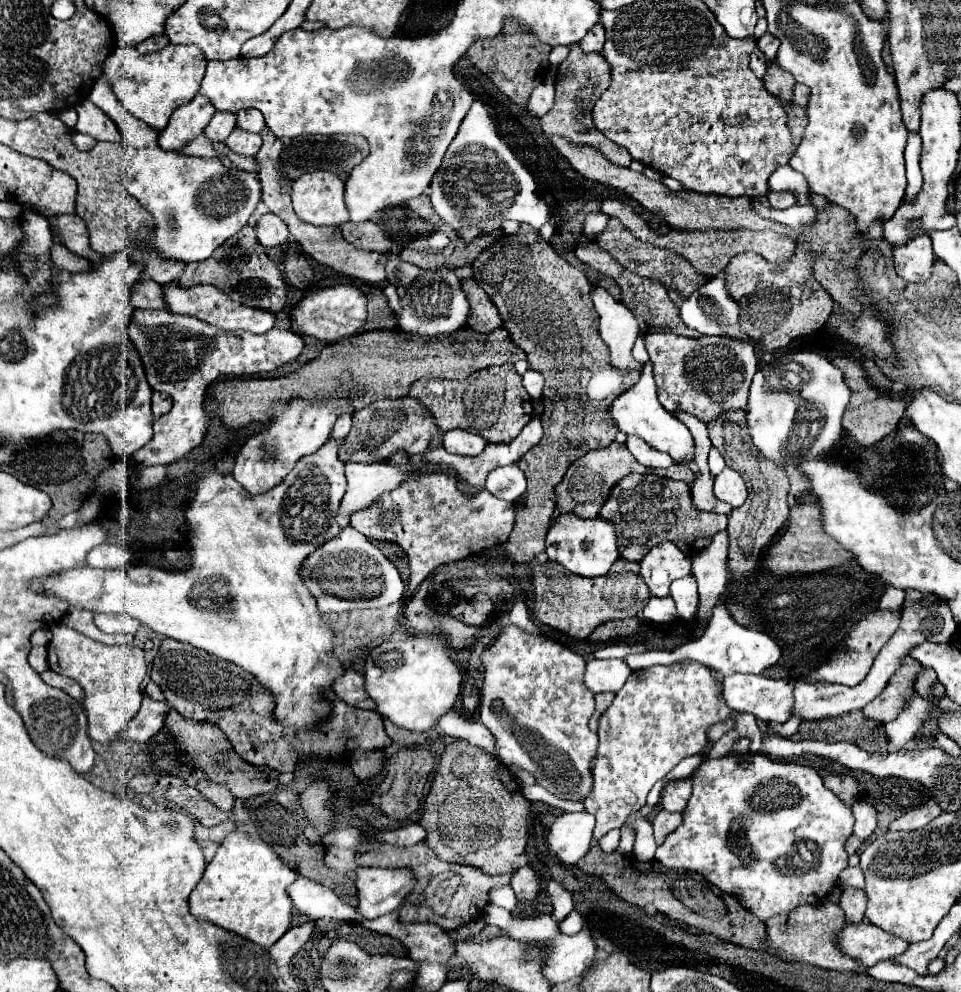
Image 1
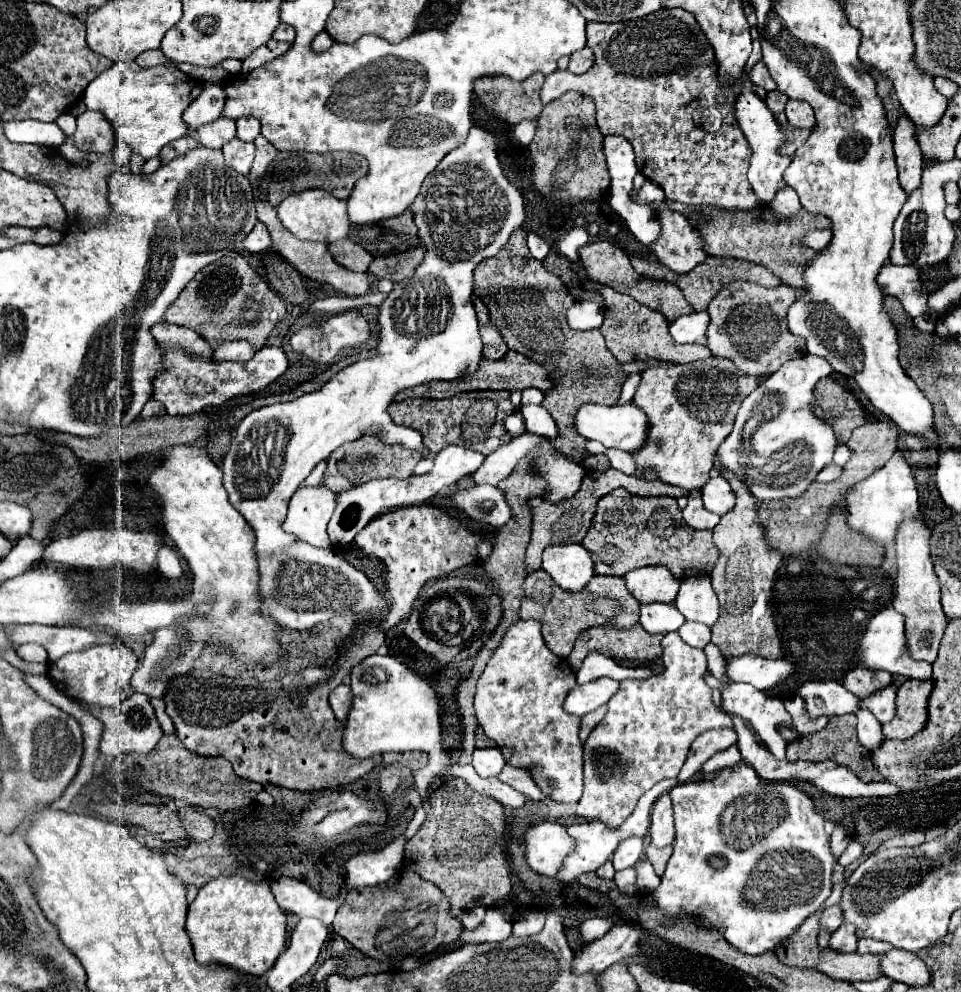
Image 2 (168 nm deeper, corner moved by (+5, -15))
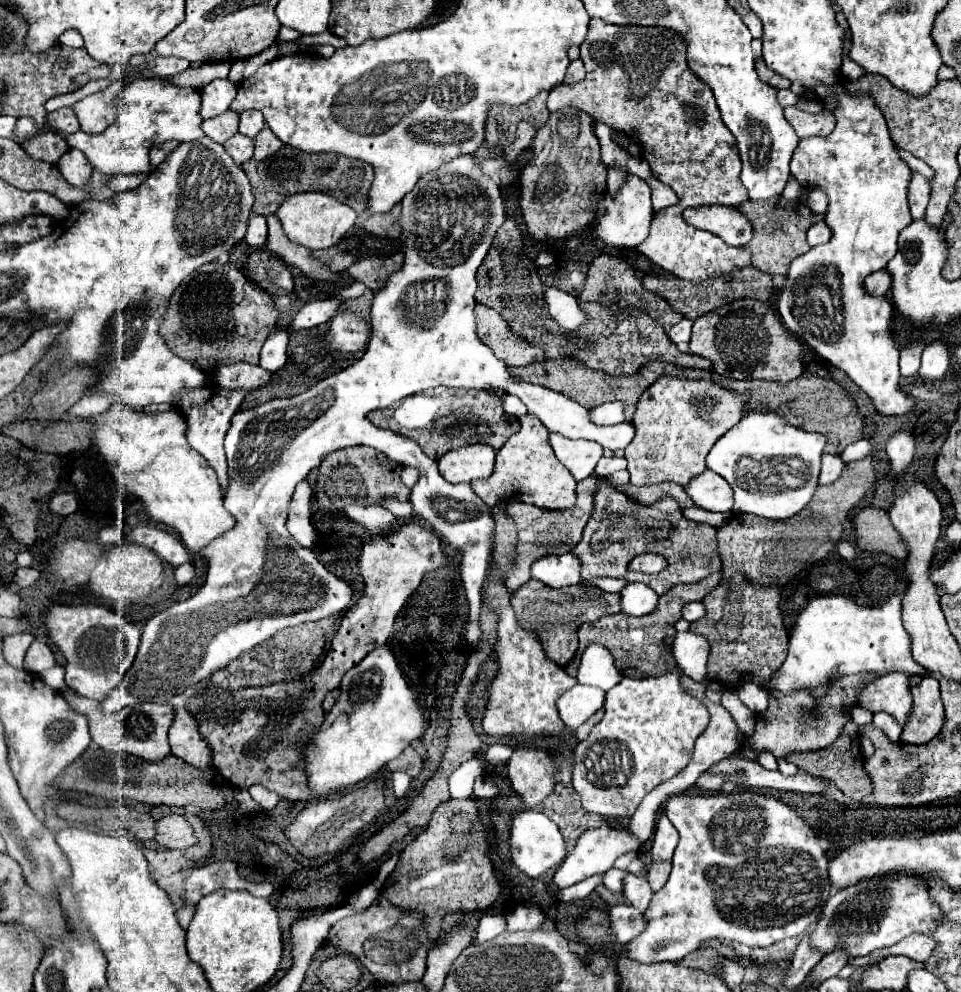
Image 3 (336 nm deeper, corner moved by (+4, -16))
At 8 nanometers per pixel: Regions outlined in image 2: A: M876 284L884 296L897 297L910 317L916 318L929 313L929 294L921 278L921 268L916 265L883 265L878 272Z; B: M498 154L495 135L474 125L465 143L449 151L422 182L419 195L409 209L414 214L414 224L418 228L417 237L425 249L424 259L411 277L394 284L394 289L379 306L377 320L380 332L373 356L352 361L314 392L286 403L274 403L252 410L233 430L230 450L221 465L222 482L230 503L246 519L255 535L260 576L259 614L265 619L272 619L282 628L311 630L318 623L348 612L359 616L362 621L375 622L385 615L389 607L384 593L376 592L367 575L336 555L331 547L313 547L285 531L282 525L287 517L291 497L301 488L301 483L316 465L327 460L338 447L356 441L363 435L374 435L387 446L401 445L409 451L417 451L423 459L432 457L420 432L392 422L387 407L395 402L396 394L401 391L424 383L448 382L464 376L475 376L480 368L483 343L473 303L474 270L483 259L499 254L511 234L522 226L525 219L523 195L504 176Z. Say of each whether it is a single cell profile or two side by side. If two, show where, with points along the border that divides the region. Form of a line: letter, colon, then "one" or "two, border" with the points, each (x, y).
A: one
B: one

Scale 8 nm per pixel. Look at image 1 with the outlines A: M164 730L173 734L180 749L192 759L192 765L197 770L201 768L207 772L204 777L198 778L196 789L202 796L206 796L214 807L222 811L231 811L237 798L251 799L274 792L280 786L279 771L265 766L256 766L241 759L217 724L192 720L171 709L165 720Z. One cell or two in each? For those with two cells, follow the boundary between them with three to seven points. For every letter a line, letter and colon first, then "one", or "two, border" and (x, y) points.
A: two, border (203, 777), (222, 783), (236, 798)

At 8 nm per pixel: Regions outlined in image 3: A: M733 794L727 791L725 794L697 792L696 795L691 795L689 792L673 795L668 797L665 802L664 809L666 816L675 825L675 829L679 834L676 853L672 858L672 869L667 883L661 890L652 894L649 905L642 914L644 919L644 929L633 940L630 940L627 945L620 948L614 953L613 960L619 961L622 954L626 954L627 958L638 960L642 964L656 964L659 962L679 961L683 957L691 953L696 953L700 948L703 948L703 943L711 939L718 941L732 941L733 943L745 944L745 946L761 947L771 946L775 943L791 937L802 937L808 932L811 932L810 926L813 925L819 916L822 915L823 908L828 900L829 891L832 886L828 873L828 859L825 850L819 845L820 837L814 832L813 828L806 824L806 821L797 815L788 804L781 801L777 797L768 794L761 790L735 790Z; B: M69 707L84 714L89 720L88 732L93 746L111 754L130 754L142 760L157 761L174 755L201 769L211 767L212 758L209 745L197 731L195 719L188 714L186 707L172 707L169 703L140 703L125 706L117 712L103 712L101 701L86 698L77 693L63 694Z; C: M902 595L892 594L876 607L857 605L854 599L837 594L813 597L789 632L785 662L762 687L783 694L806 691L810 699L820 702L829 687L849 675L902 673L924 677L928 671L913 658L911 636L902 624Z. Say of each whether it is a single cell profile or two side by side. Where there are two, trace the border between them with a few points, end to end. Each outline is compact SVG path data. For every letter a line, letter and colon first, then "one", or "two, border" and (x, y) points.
A: one
B: two, border (172, 707), (173, 719), (167, 731), (167, 741), (172, 754)
C: one

